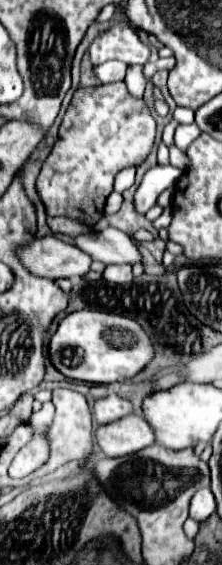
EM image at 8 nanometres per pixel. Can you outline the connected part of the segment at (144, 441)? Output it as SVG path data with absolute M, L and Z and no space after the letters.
M128 415L116 423L98 427L96 441L106 457L124 457L156 443L156 435L144 417Z

